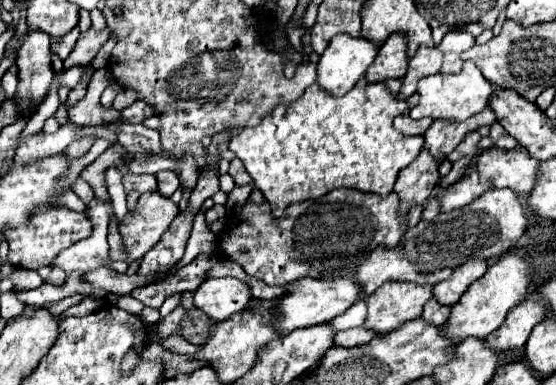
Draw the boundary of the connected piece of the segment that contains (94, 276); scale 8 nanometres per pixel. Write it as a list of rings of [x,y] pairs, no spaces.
[[[109,268],[91,270],[85,274],[85,278],[93,280],[99,288],[105,288],[107,292],[115,292],[115,294],[129,294],[133,288],[147,284],[147,280],[137,274],[127,276],[127,274],[119,274],[115,270],[109,270]]]

